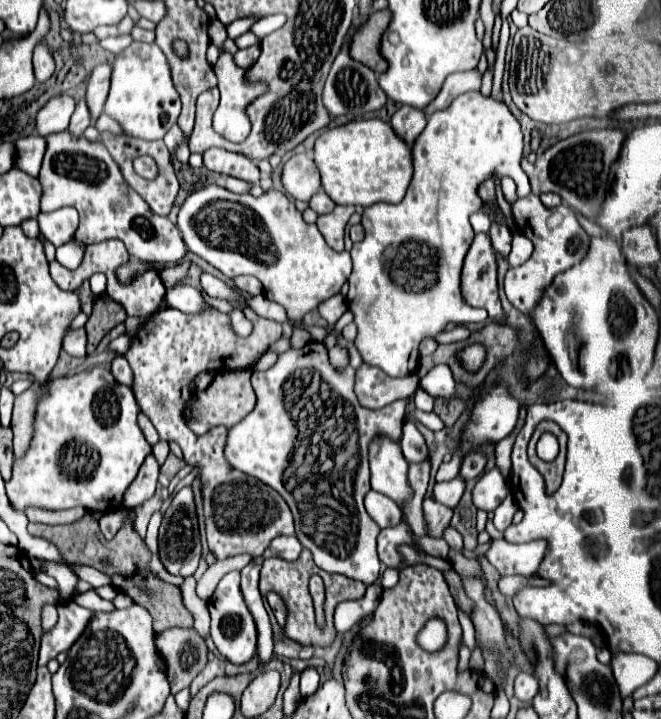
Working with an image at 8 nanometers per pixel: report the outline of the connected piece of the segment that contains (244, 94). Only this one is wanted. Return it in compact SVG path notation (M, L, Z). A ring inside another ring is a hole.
M222 52L218 62L214 64L214 72L218 76L218 90L220 90L220 106L213 115L213 128L222 134L226 140L230 142L240 143L248 134L250 134L250 120L248 116L244 114L244 108L246 104L252 104L252 100L256 100L258 96L266 94L268 88L266 88L266 82L258 80L258 82L250 82L246 80L246 72L248 68L240 68L236 62L234 62L234 56L230 52Z

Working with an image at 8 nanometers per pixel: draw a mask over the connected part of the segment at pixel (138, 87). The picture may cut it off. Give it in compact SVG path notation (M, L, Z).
M132 42L114 58L112 84L104 112L118 120L126 134L144 140L160 140L180 114L180 96L172 84L170 64L164 52L152 42Z

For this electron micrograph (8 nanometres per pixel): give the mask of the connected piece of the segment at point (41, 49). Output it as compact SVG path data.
M38 42L34 48L34 74L38 82L46 82L54 72L54 58L46 42Z

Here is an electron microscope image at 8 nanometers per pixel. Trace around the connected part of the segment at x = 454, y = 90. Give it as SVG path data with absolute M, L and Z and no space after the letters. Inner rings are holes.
M478 68L470 70L470 72L456 72L450 74L440 90L440 94L432 100L432 104L424 110L426 116L430 116L436 110L444 110L456 96L470 92L470 90L480 90L482 86L482 76L478 76Z

